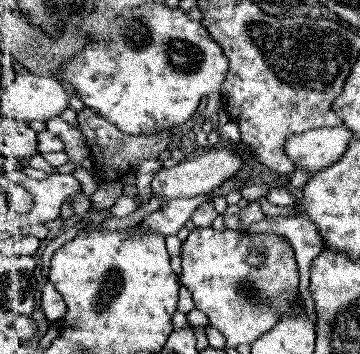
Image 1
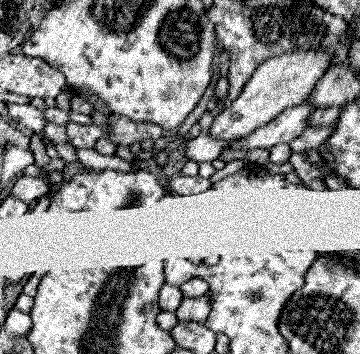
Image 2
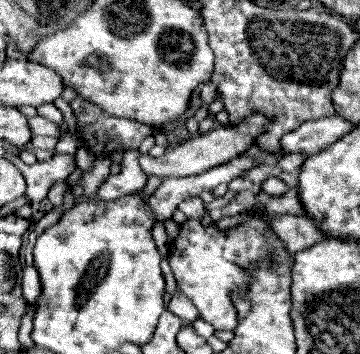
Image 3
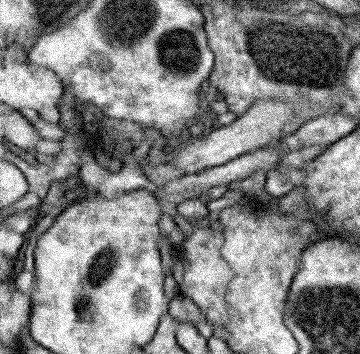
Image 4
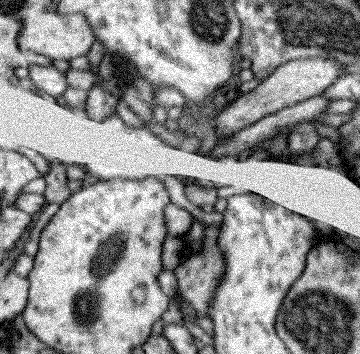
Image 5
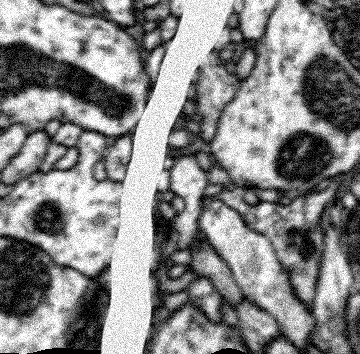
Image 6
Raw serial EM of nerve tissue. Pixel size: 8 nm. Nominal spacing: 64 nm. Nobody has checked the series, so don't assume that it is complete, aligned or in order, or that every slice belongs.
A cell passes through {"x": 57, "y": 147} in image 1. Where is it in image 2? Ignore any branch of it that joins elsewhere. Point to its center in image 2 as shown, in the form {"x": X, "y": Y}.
{"x": 55, "y": 115}

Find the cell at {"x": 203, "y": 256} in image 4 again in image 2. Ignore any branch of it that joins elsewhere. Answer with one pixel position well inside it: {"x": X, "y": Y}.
{"x": 199, "y": 308}

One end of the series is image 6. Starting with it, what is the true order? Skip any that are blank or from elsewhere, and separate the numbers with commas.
6, 2, 5, 4, 3, 1

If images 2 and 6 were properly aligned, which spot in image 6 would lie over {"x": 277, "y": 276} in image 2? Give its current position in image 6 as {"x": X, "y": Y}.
{"x": 69, "y": 240}

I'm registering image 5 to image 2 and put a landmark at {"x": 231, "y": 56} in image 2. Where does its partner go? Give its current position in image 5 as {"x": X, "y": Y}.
{"x": 258, "y": 53}

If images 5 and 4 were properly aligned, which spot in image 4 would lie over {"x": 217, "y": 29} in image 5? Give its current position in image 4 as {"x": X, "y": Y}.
{"x": 190, "y": 63}

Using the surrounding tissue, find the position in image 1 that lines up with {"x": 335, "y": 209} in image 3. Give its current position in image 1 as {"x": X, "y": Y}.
{"x": 349, "y": 219}

